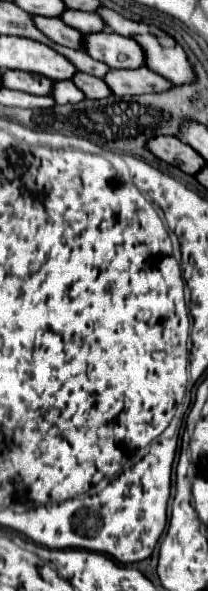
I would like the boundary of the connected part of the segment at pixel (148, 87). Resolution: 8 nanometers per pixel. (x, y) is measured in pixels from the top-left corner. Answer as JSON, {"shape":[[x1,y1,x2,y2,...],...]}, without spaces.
{"shape":[[141,66,139,70,109,70,103,82,111,88,115,96,161,92,173,86,169,80,151,72,147,66]]}

